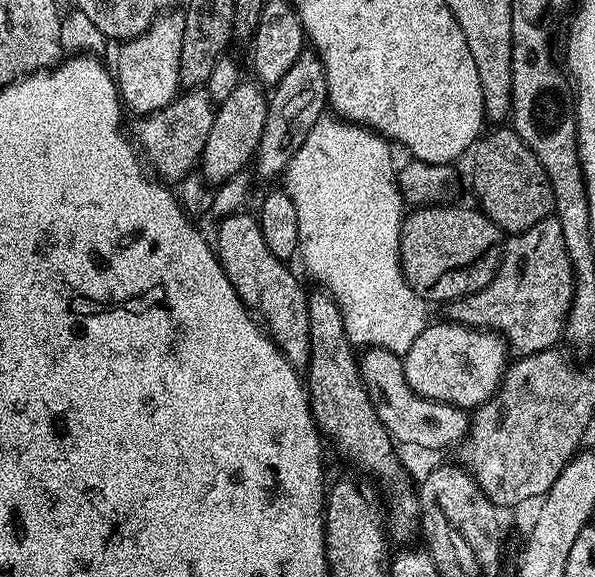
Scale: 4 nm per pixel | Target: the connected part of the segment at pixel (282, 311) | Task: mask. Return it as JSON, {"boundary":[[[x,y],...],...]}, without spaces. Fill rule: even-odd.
{"boundary":[[[237,214],[219,221],[214,236],[214,251],[224,273],[230,278],[240,301],[262,321],[272,341],[284,351],[291,364],[304,366],[310,354],[309,293],[304,292],[300,280],[288,269],[285,261],[274,258],[274,253],[262,238],[260,221],[255,215]]]}

